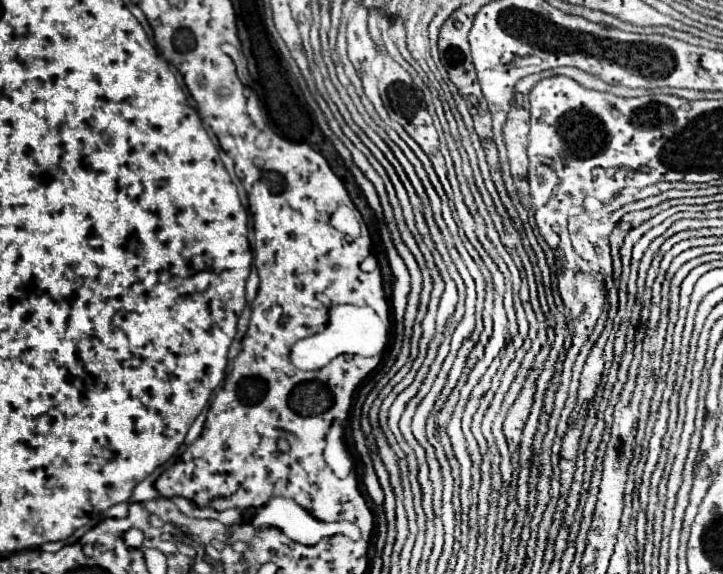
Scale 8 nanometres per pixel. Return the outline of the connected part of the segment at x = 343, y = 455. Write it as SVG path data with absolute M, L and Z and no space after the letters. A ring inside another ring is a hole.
M335 420L326 437L324 458L338 478L345 478L354 468L353 461L343 442L342 423Z

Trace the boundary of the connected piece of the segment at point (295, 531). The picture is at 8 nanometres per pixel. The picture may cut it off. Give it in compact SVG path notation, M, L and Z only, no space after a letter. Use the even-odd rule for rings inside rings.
M273 496L265 506L253 514L253 526L275 526L283 534L303 545L313 546L321 538L344 534L354 541L362 538L359 527L348 521L323 522L313 518L305 508L295 504L291 498Z

